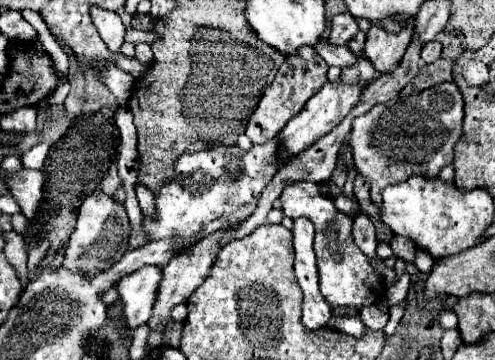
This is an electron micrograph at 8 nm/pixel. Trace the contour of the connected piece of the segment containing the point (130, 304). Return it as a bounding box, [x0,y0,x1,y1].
[118,265,162,329]

